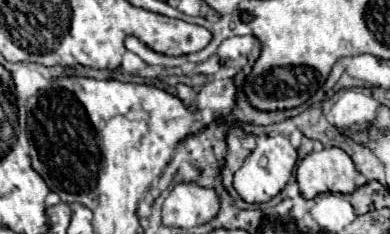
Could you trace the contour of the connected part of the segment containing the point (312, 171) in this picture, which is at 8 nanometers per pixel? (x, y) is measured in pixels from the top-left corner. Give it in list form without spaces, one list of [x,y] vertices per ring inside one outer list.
[[[324,147],[320,153],[310,153],[298,163],[296,181],[306,199],[318,193],[354,193],[356,167],[352,159],[338,147]]]

